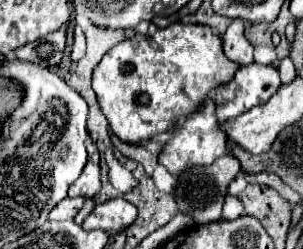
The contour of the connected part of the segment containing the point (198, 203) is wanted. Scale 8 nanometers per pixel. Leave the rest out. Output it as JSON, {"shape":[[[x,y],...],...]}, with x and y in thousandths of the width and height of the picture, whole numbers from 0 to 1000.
{"shape":[[[739,618],[693,667],[634,667],[587,707],[587,739],[574,763],[574,795],[587,811],[587,843],[601,859],[627,859],[640,900],[693,900],[733,876],[733,827],[752,787],[752,747],[772,707],[792,691],[792,659],[759,618]]]}

